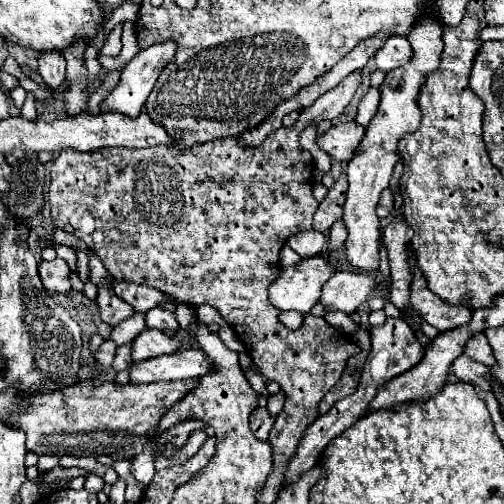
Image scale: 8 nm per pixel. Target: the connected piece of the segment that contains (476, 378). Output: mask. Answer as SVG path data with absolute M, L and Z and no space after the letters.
M460 355L458 361L454 361L454 375L460 379L460 381L466 381L466 383L472 383L484 391L492 391L494 389L494 381L488 377L488 371L490 367L482 365L482 363L476 363L472 361L470 357L466 355Z

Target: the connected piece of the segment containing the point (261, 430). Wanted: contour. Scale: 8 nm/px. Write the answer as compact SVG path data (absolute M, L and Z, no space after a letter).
M258 409L254 410L250 417L250 429L252 429L252 433L256 435L256 437L262 437L262 439L268 439L268 433L270 433L270 429L272 429L272 425L274 425L274 417L266 411L266 409Z

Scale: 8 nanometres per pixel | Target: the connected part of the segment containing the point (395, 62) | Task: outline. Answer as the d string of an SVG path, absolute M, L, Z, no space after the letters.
M392 35L382 49L376 53L376 65L380 71L392 71L400 65L404 65L412 57L412 47L406 37L402 35Z

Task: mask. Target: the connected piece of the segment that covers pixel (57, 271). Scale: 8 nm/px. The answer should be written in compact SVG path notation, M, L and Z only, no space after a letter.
M54 259L54 261L42 261L38 267L38 273L42 277L44 289L50 293L68 293L72 289L68 281L68 265L64 259Z

